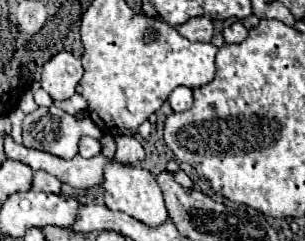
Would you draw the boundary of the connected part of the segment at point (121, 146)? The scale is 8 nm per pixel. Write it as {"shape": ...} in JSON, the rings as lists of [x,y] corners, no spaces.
{"shape":[[[117,136],[117,156],[115,160],[125,164],[139,164],[145,158],[145,152],[135,136]]]}

